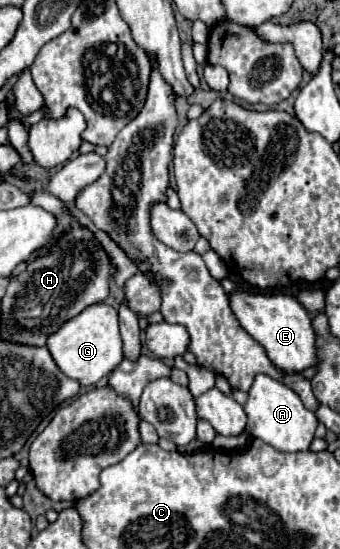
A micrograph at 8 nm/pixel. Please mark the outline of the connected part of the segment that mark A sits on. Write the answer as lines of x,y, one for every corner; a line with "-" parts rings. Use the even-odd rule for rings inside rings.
257,374
255,382
249,390
249,400
243,408
247,414
245,432
249,436
259,438
281,452
307,452
309,450
309,446
315,438
319,420
317,420
315,412
307,410
301,402
301,398
285,384
273,380
267,374

